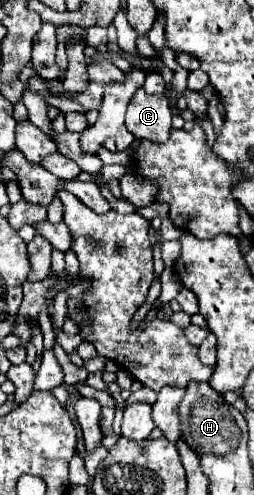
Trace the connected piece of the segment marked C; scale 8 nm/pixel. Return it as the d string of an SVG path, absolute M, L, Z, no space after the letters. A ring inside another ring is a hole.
M143 88L135 92L125 114L127 130L141 140L165 142L171 130L171 108L163 94L151 96Z

